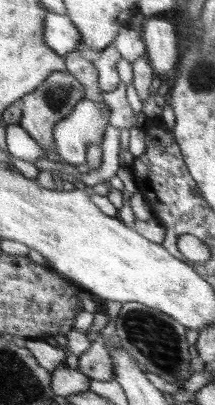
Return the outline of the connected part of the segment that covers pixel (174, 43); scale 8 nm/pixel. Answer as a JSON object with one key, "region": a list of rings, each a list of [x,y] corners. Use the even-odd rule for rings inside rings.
{"region":[[[154,16],[147,17],[142,24],[140,34],[145,43],[145,55],[154,73],[158,76],[172,73],[178,63],[178,41],[174,25]]]}

